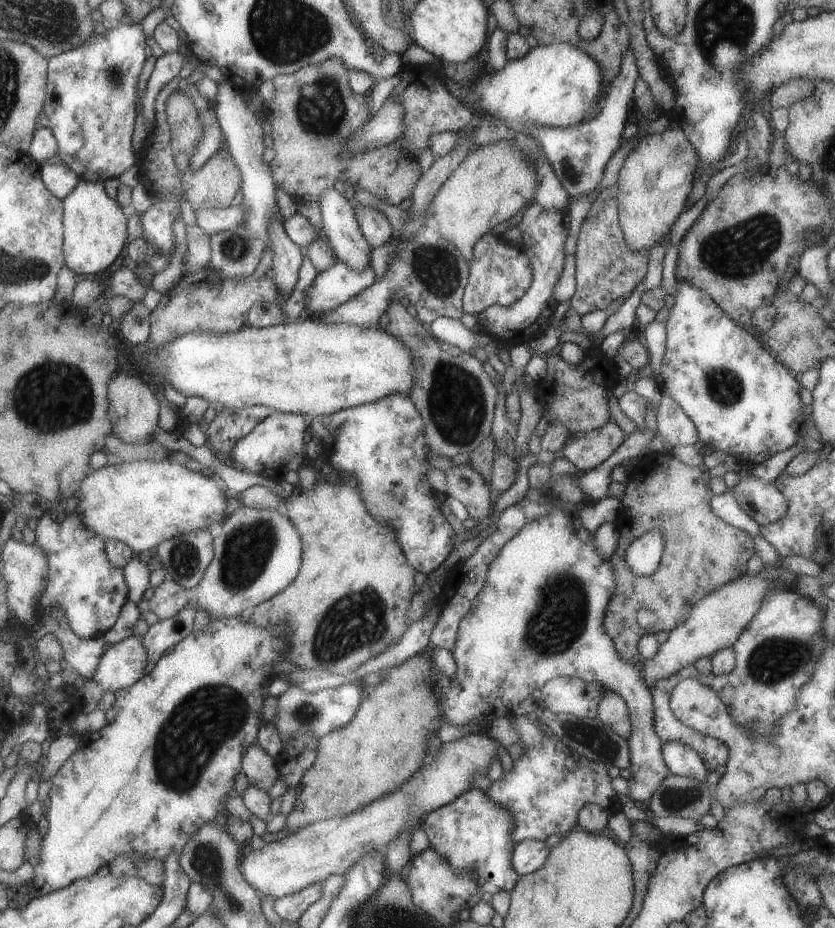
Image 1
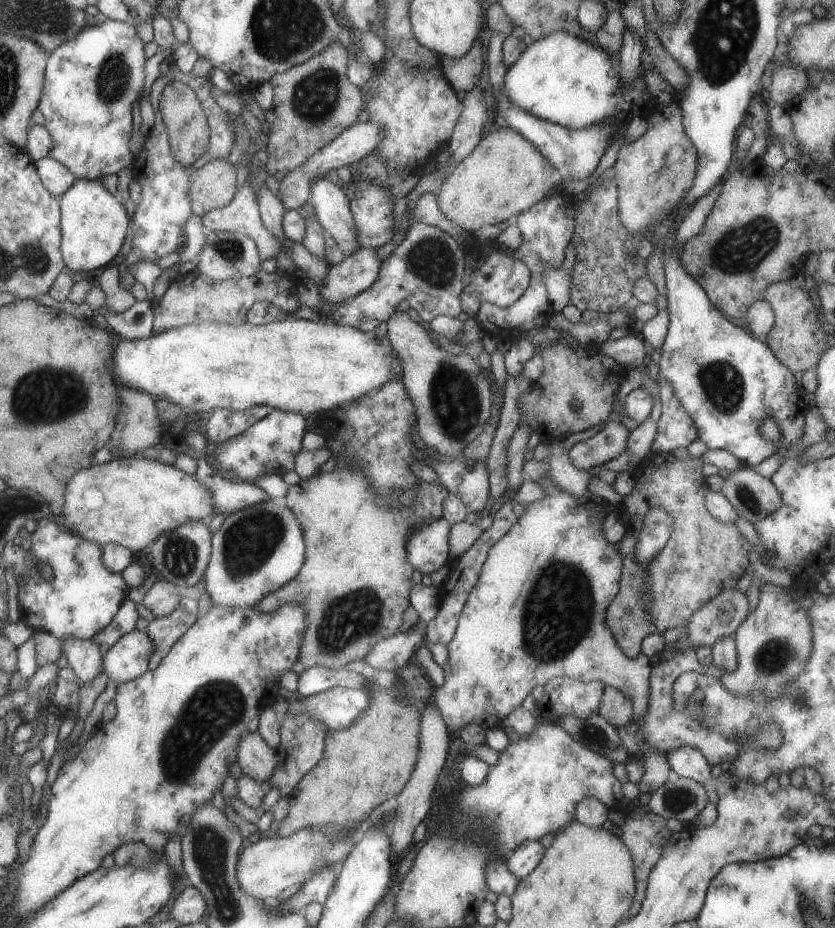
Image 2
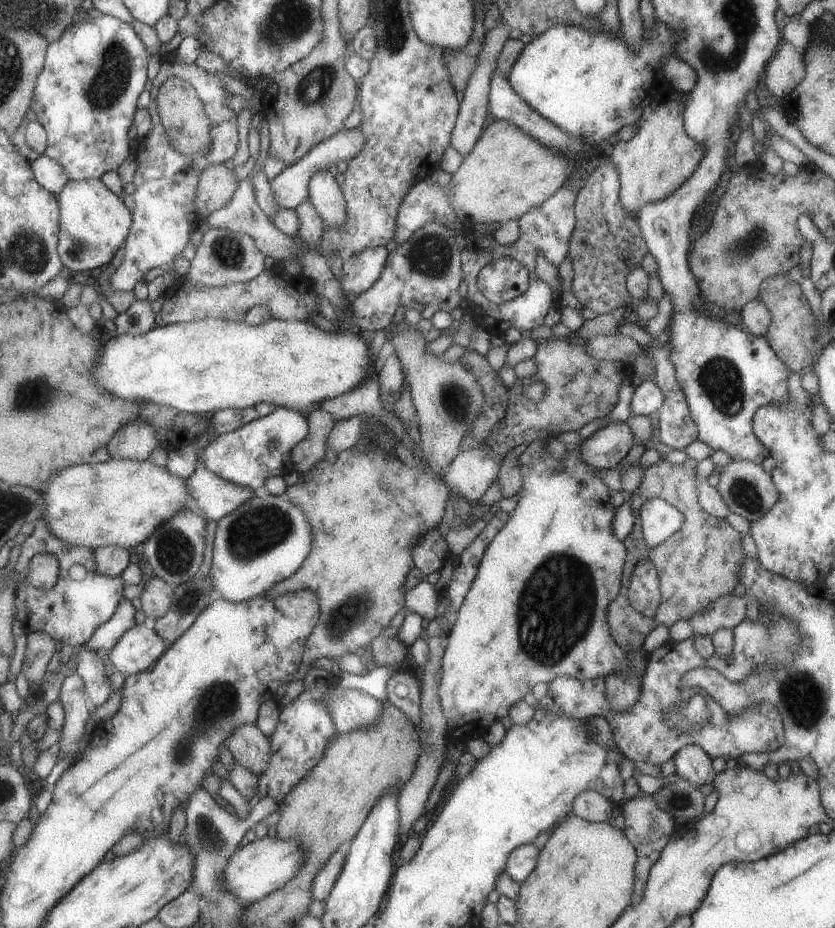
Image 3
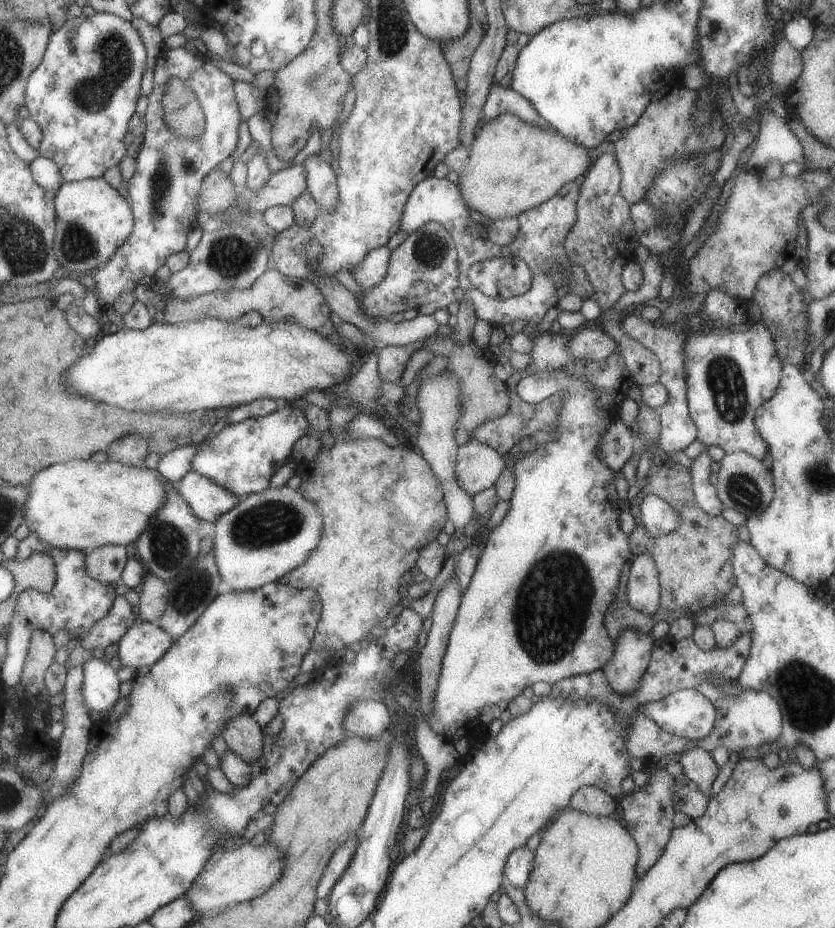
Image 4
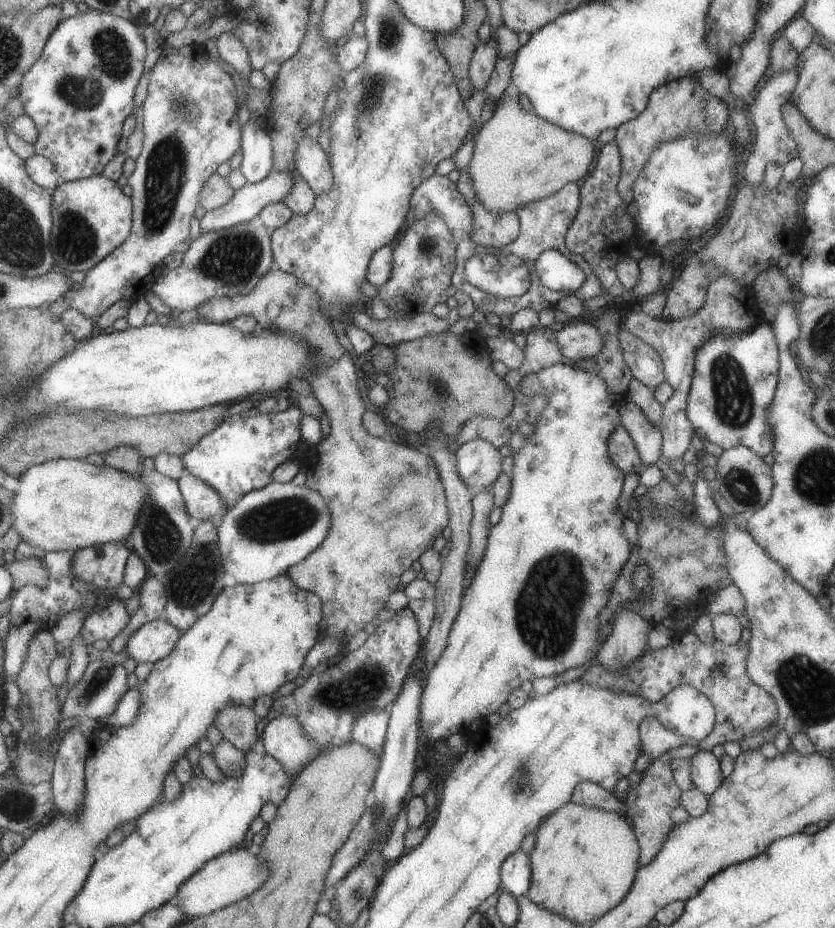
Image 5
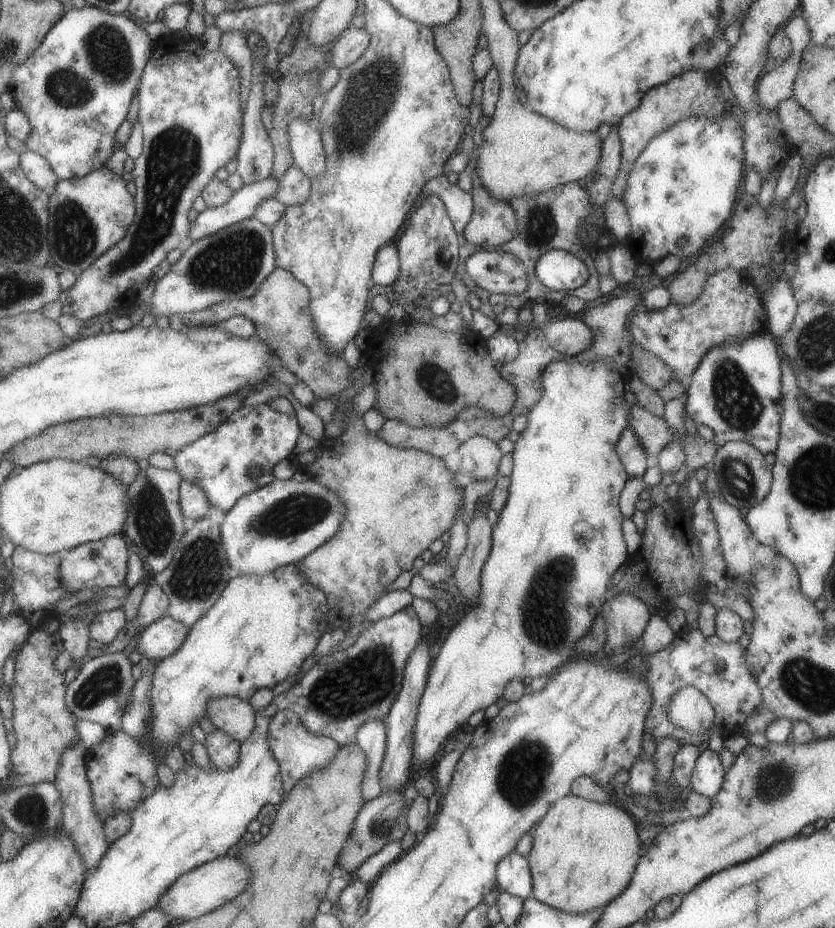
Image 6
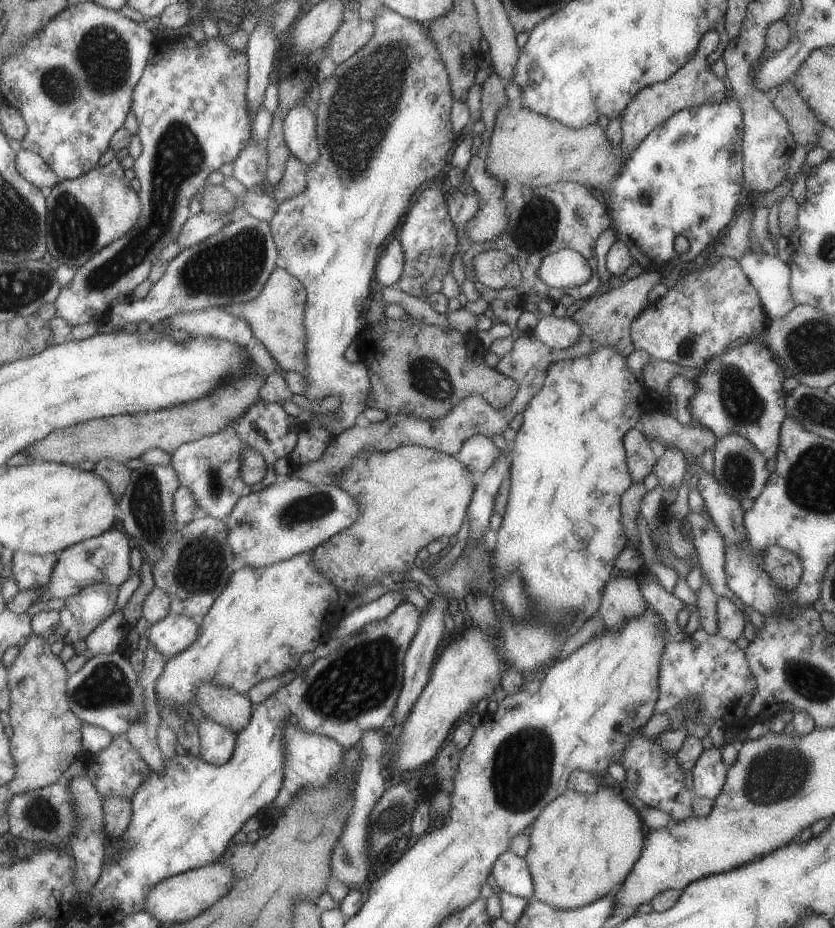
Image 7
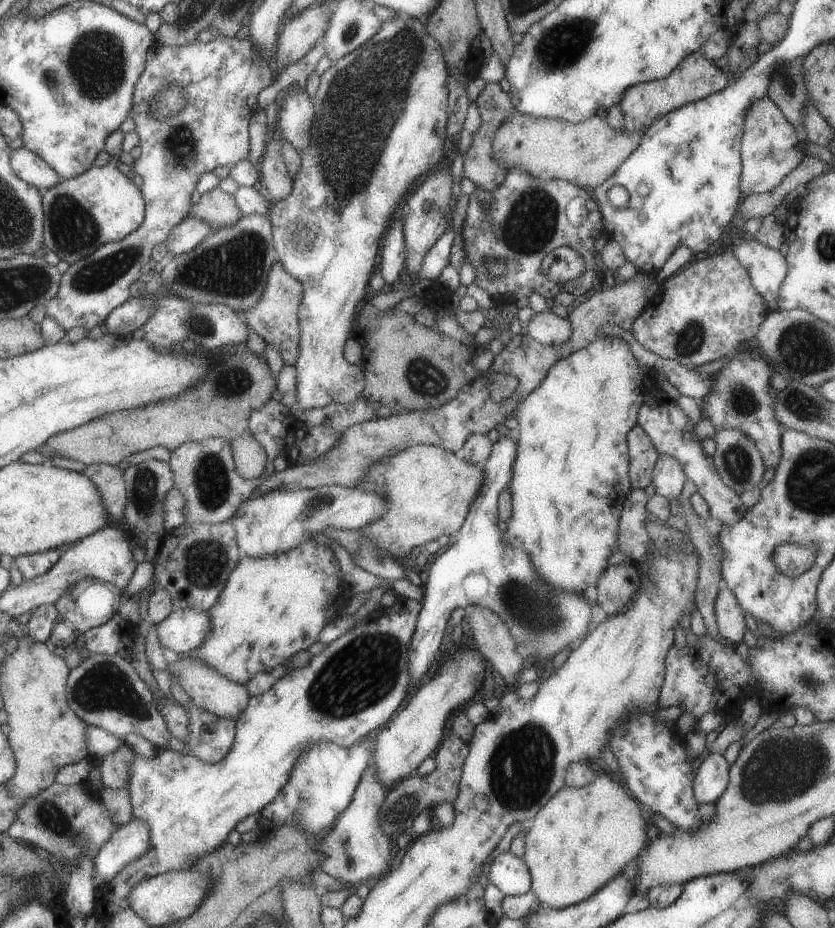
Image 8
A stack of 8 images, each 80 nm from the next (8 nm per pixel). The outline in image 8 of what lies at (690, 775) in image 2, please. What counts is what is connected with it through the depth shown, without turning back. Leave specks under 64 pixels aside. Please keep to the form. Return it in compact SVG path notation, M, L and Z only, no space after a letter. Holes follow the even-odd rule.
M710 752L697 766L692 791L699 803L714 803L728 783L728 764L719 753Z

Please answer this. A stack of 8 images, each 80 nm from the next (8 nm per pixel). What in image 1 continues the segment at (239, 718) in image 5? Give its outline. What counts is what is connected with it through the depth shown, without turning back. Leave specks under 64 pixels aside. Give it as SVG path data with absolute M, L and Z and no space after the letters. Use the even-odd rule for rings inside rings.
M251 745L245 749L241 759L241 770L249 785L267 792L280 776L273 760L259 745Z

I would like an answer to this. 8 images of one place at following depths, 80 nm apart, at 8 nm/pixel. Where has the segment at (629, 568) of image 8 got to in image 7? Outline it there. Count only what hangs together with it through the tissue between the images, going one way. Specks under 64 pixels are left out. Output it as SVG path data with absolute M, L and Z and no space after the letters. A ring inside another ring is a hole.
M614 570L605 582L599 598L599 614L604 629L615 632L631 616L641 616L647 608L639 584L628 573Z

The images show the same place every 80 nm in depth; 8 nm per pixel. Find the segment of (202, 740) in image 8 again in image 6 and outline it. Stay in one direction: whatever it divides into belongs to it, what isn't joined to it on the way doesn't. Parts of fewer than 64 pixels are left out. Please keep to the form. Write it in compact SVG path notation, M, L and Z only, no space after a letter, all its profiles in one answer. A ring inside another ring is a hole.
M215 728L210 733L205 734L203 741L209 761L215 768L229 770L231 766L237 764L239 760L239 743L231 736Z

